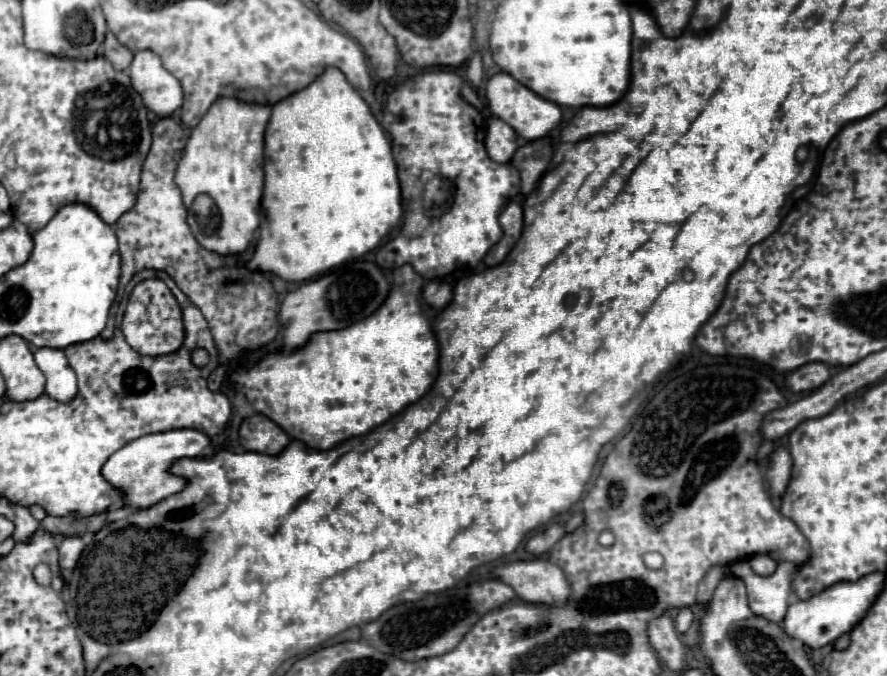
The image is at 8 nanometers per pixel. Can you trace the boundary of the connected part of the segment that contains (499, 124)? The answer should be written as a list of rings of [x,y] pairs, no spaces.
[[[498,117],[488,119],[488,131],[486,131],[486,151],[490,159],[496,163],[508,163],[510,155],[516,151],[516,133],[510,125],[506,125]]]

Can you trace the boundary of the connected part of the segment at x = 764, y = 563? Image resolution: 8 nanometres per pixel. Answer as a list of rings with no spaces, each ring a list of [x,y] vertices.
[[[754,555],[754,557],[750,557],[750,567],[754,569],[756,575],[772,575],[776,561],[770,559],[768,555]]]

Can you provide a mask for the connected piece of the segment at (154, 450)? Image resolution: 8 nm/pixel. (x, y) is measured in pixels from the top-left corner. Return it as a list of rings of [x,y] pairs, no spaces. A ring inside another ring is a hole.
[[[172,429],[172,431],[142,435],[126,443],[122,449],[118,449],[114,455],[108,457],[108,461],[102,465],[102,477],[122,493],[124,507],[148,509],[158,501],[166,499],[168,495],[184,489],[186,481],[182,477],[172,475],[170,465],[180,457],[200,457],[208,443],[210,439],[196,429]]]

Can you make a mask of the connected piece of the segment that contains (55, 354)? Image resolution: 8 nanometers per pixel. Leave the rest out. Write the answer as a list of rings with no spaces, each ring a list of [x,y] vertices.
[[[40,347],[34,353],[34,359],[46,377],[46,393],[52,399],[58,399],[60,403],[68,403],[70,399],[74,399],[74,395],[78,393],[76,373],[68,365],[64,351],[52,347]]]

